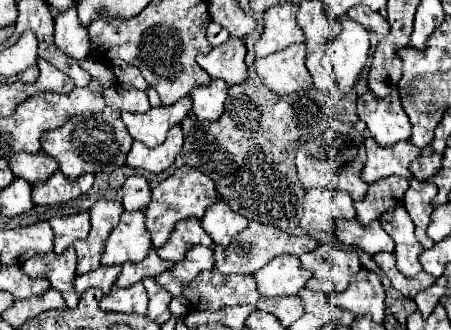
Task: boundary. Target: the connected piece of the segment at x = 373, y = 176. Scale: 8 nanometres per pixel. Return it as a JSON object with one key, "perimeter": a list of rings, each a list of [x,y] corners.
{"perimeter":[[[365,136],[365,148],[367,148],[367,162],[361,170],[361,178],[369,184],[387,176],[411,178],[409,164],[417,160],[421,152],[409,140],[403,140],[391,148],[383,148],[371,136]]]}

